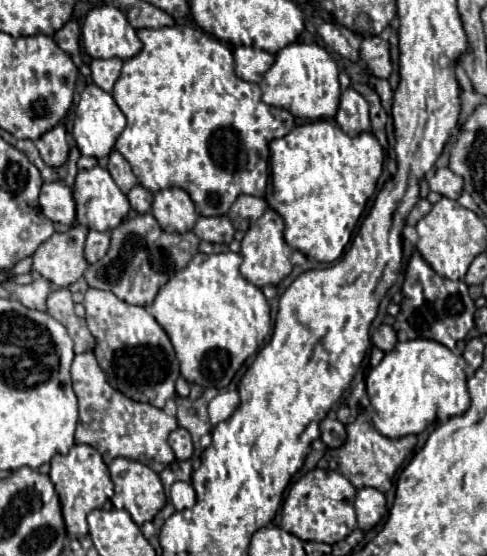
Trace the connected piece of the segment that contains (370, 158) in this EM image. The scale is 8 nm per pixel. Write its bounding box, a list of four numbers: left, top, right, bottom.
[269,120,383,262]

